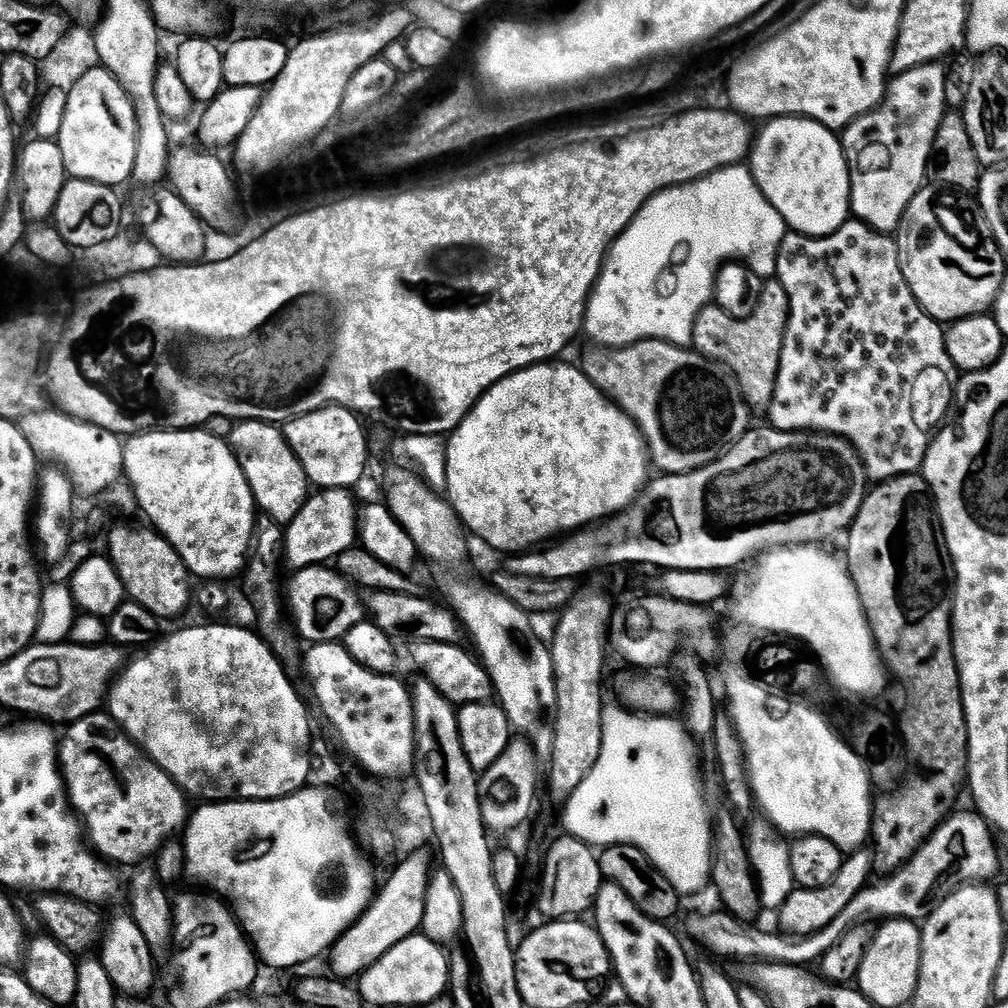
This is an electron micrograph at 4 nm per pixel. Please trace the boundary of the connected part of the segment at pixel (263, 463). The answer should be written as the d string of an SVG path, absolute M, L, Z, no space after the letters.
M242 420L235 425L230 443L232 452L246 474L246 482L250 482L257 509L263 515L265 512L269 521L286 526L308 500L310 485L306 470L289 446L283 431L265 420Z

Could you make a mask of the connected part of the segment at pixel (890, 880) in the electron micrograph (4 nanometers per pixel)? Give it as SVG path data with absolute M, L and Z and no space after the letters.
M972 810L962 813L961 816L956 815L949 815L907 864L881 879L884 880L881 884L873 883L860 891L854 902L850 902L850 906L846 906L846 910L842 910L842 914L838 914L838 918L834 918L830 926L814 934L799 938L780 932L762 934L755 926L749 926L737 916L731 916L723 910L712 914L689 912L684 916L684 928L694 943L701 944L706 951L713 952L716 956L737 956L740 962L771 960L774 964L808 966L823 958L849 928L871 921L871 916L923 922L943 900L950 898L950 894L966 884L988 882L1000 868L996 840L992 837L994 832L988 821Z

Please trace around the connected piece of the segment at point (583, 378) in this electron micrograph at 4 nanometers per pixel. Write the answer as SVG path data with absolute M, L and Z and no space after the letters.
M560 363L531 364L529 368L523 368L499 380L468 411L467 418L450 433L446 440L448 450L446 499L454 511L459 514L465 529L471 535L490 542L501 554L526 552L559 537L561 534L571 534L579 529L595 525L597 522L603 522L615 516L616 513L623 512L625 508L629 508L636 501L637 496L644 491L650 480L650 475L648 476L650 451L645 443L645 436L640 432L639 425L627 413L623 412L613 400L609 400L604 393L600 392L598 386L594 386L594 382L590 382L588 375L579 367L571 368L568 364Z

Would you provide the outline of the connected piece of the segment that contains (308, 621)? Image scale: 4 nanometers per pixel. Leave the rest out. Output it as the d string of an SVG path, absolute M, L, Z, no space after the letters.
M335 567L302 568L293 576L296 577L293 578L292 585L289 588L287 585L286 588L288 604L295 618L296 630L303 639L304 636L308 639L309 645L343 641L350 629L366 618L366 604L364 600L360 601L361 593L357 585L348 577L340 575Z

